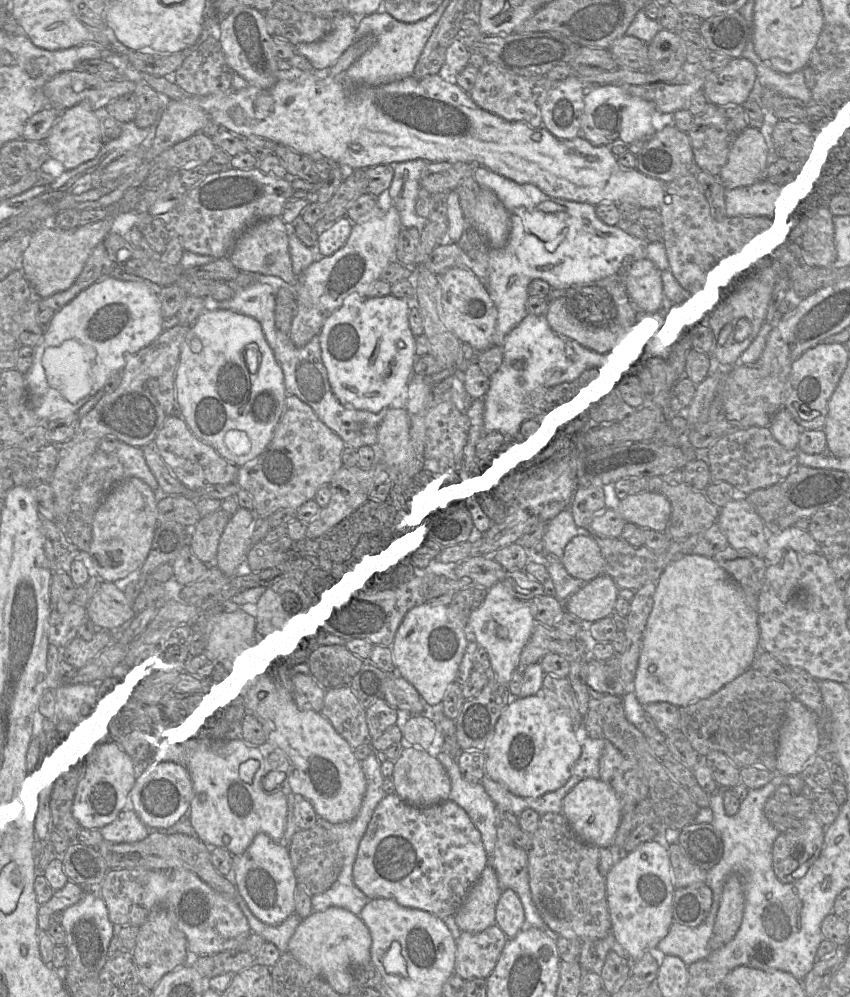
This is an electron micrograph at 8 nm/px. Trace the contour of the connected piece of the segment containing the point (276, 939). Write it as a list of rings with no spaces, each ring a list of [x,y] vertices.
[[[242,910],[252,932],[260,935],[265,942],[273,943],[281,953],[288,948],[288,943],[302,919],[296,914],[291,914],[278,925],[269,925],[261,922],[249,910]]]

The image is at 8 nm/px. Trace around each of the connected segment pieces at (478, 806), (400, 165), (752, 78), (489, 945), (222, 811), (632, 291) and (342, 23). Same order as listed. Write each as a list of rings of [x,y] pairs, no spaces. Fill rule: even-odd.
[[[443,751],[437,755],[451,780],[449,799],[462,807],[481,834],[485,851],[490,856],[497,841],[495,803],[481,782],[469,782],[461,774],[458,763]]]
[[[415,159],[391,164],[394,167],[394,176],[388,191],[391,206],[399,213],[402,228],[416,228],[420,231],[425,225],[426,219],[417,215],[415,207],[420,179],[429,163],[431,162],[425,159]]]
[[[741,56],[707,73],[702,91],[709,104],[743,106],[751,97],[756,81],[758,76],[755,65]]]
[[[496,923],[478,933],[461,931],[456,941],[455,973],[464,980],[488,979],[507,940]]]
[[[195,738],[190,743],[190,754],[186,762],[192,781],[189,817],[196,837],[205,844],[224,848],[235,856],[242,854],[259,833],[265,833],[275,842],[281,842],[286,824],[287,798],[281,788],[272,792],[264,790],[262,781],[268,773],[265,757],[260,747],[248,744],[243,739],[217,741],[211,738]]]
[[[651,260],[624,262],[619,275],[625,278],[629,297],[643,315],[669,312],[670,303],[664,294],[662,271]]]
[[[343,14],[342,16],[329,16],[332,20],[332,31],[322,39],[311,42],[301,43],[296,46],[297,55],[307,58],[315,70],[327,70],[332,67],[340,56],[356,41],[356,31],[359,26],[359,20],[352,14]]]

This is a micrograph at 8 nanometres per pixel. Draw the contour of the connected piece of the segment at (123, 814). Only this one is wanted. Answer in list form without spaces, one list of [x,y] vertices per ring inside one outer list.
[[[130,799],[117,817],[99,830],[103,839],[112,843],[137,842],[144,839],[150,832],[133,810]]]

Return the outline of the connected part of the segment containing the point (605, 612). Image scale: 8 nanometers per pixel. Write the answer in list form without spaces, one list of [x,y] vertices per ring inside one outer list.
[[[603,573],[570,595],[564,603],[564,609],[585,623],[612,616],[619,596],[618,589],[614,579]]]

